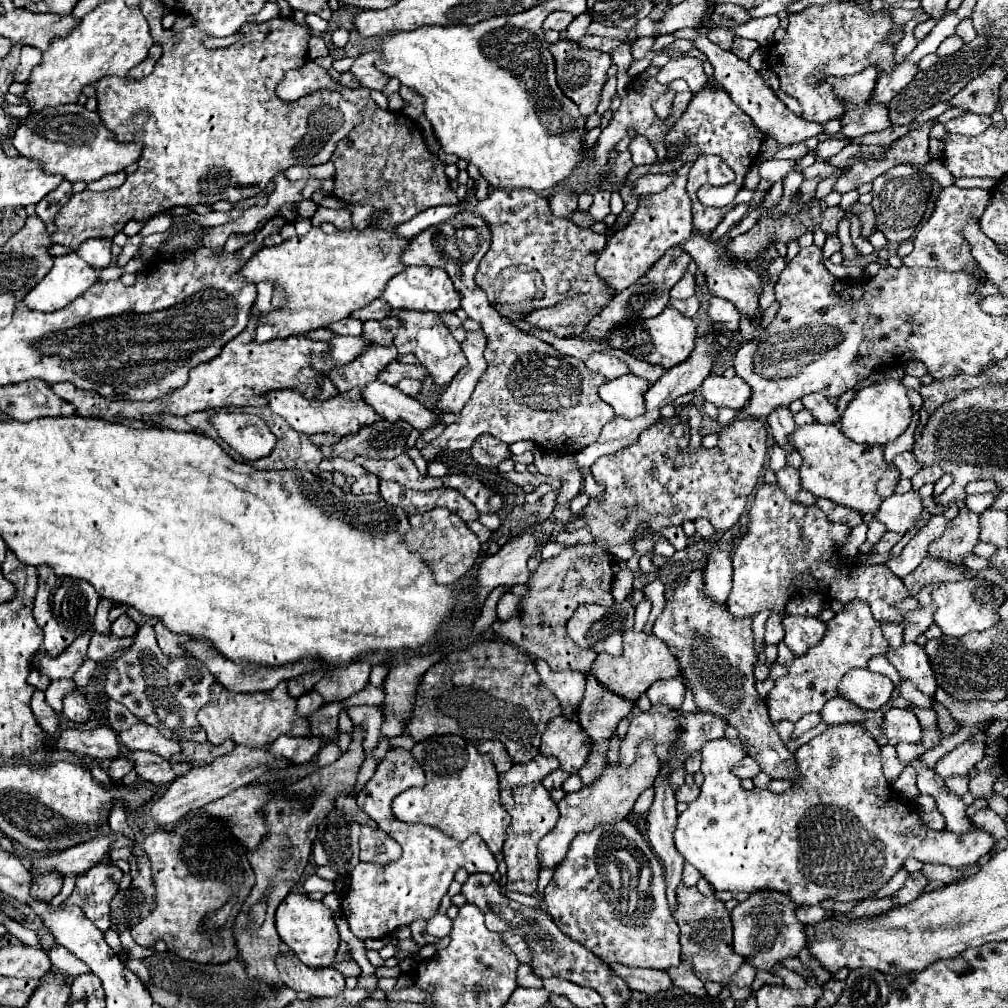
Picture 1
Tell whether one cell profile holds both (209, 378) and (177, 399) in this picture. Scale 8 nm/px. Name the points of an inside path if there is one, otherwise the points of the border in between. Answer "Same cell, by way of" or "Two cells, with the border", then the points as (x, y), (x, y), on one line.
Same cell, by way of (194, 385)

